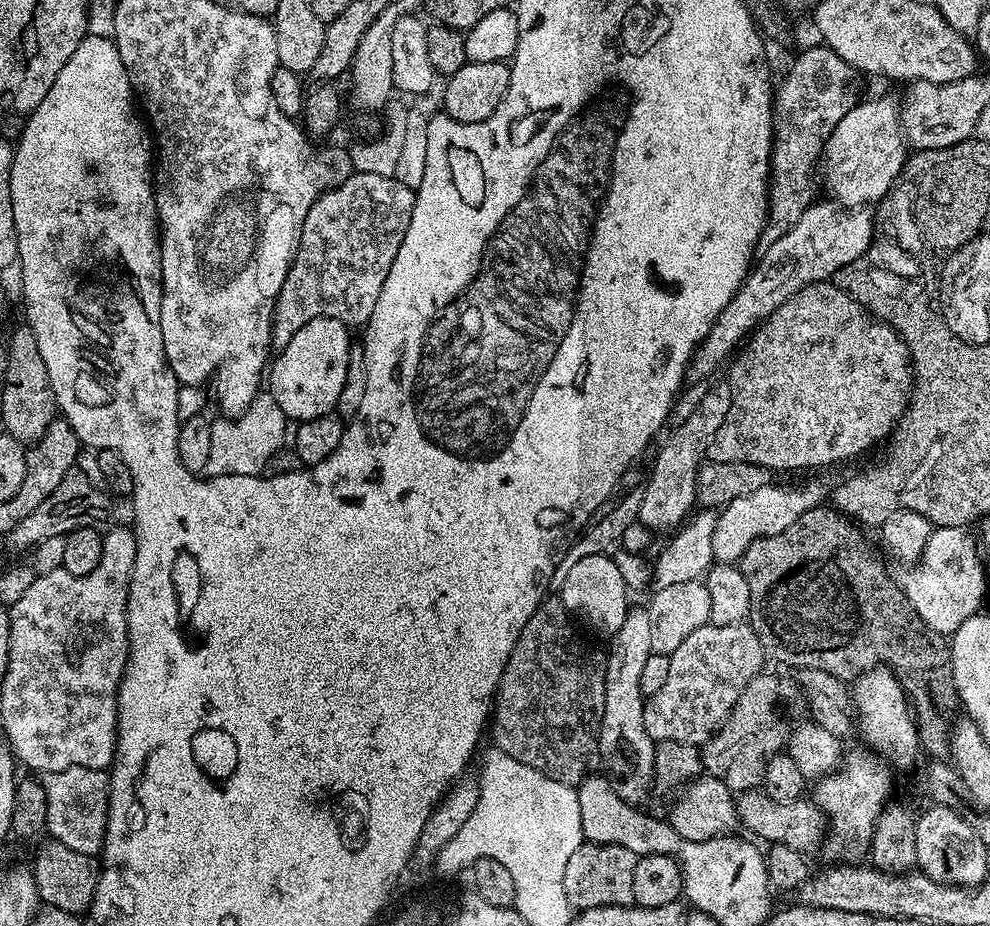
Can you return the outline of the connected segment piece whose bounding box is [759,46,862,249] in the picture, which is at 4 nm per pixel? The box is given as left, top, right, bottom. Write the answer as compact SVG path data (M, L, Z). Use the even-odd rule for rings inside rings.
M827 46L808 48L796 56L788 68L784 81L774 88L772 102L772 166L771 184L768 189L768 221L760 235L759 247L766 249L786 230L794 230L798 218L817 197L818 165L821 163L824 147L838 122L855 108L860 96L861 73L850 66L834 50Z

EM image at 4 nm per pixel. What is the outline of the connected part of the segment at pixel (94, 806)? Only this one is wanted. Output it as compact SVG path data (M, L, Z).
M70 766L66 770L45 772L42 783L46 790L46 832L49 837L62 846L70 846L70 850L78 850L78 854L96 858L104 851L104 835L108 821L108 777L109 773L103 768L87 768L86 766Z

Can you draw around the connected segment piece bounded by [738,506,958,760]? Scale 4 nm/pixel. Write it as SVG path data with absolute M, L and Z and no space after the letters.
M821 506L806 510L806 514L802 514L802 518L798 518L798 522L792 523L791 526L786 526L786 530L782 530L782 534L774 534L761 540L755 540L744 551L743 556L738 561L738 567L742 574L745 575L747 582L749 582L750 606L747 619L758 634L765 653L771 659L773 656L774 659L782 664L790 664L794 667L794 670L817 668L818 670L824 670L826 674L838 677L842 681L851 682L860 673L868 671L869 668L879 668L881 666L891 668L893 674L899 678L900 684L903 686L904 692L908 695L912 705L916 718L916 729L920 735L921 749L925 753L928 751L930 754L929 757L932 760L948 760L948 733L950 725L954 720L952 711L958 708L956 683L954 682L954 674L952 673L952 646L949 637L938 634L938 630L930 630L930 626L926 626L926 622L922 622L922 618L918 618L914 606L906 598L906 594L901 590L899 583L894 579L894 576L888 573L887 566L876 557L875 550L864 541L863 534L859 532L861 529L849 517L845 516L843 512L832 506L827 507Z

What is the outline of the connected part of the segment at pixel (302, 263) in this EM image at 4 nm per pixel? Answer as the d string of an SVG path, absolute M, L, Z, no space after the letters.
M357 171L341 184L320 193L302 222L296 255L292 257L286 282L282 282L282 290L276 296L272 312L272 344L277 349L284 348L306 322L319 316L334 318L349 326L367 325L378 303L378 294L382 294L386 274L390 274L390 266L394 266L394 258L398 258L398 246L402 246L402 238L406 238L415 201L415 191L394 176L382 177Z

